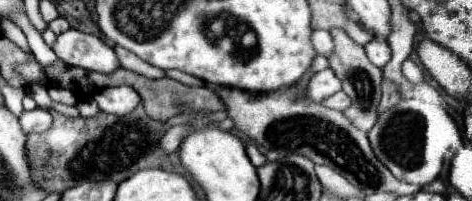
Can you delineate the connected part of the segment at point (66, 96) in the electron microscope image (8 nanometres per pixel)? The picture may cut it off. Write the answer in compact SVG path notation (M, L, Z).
M50 87L50 89L48 89L48 95L50 95L50 99L56 101L56 103L64 103L64 105L74 105L74 103L76 103L76 97L72 95L72 91L66 91L66 89Z

